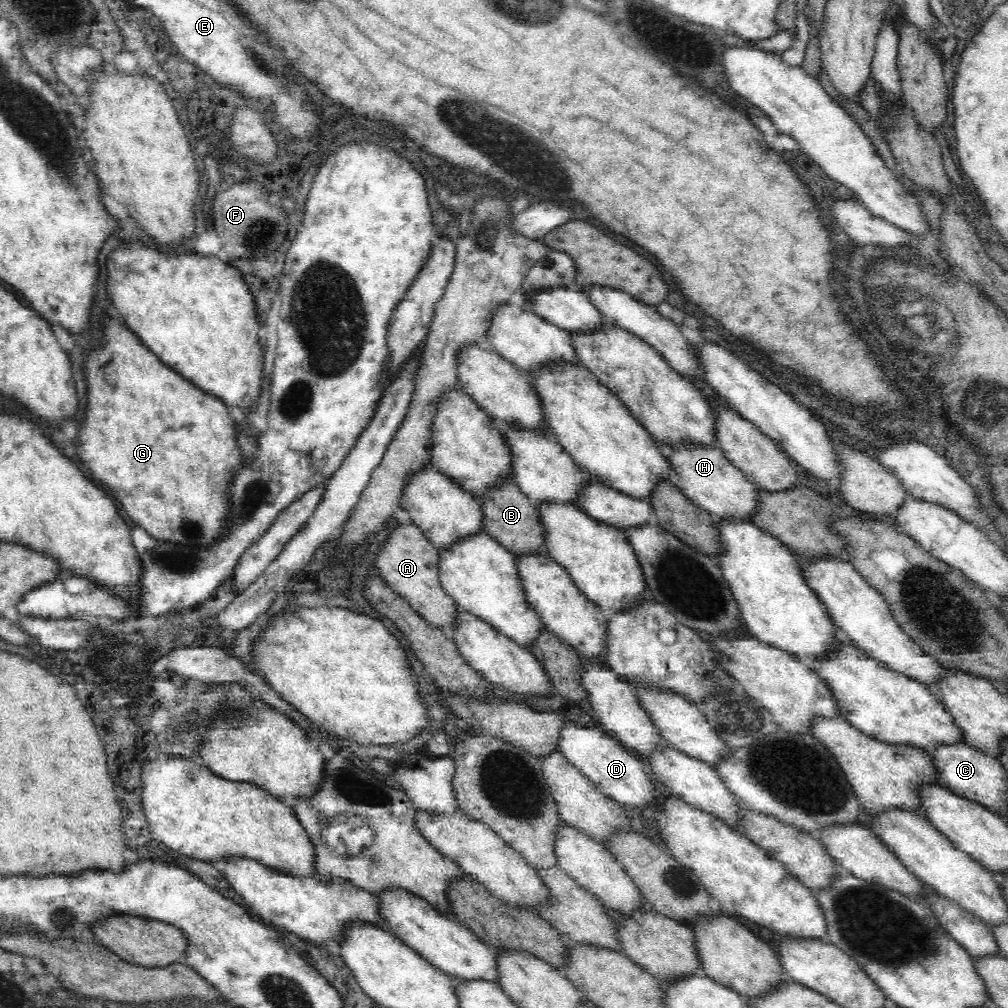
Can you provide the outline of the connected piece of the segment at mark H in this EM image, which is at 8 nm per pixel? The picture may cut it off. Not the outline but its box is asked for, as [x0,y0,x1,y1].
[660,443,759,522]

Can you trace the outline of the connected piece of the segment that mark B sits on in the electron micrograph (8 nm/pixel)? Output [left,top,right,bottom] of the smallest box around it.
[481,481,553,560]

